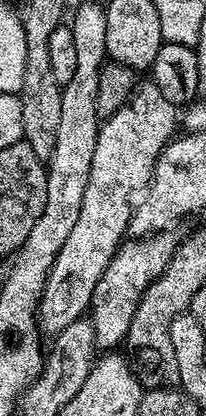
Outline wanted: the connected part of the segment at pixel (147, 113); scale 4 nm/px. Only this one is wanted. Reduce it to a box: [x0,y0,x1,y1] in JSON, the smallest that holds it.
[37,82,176,334]

